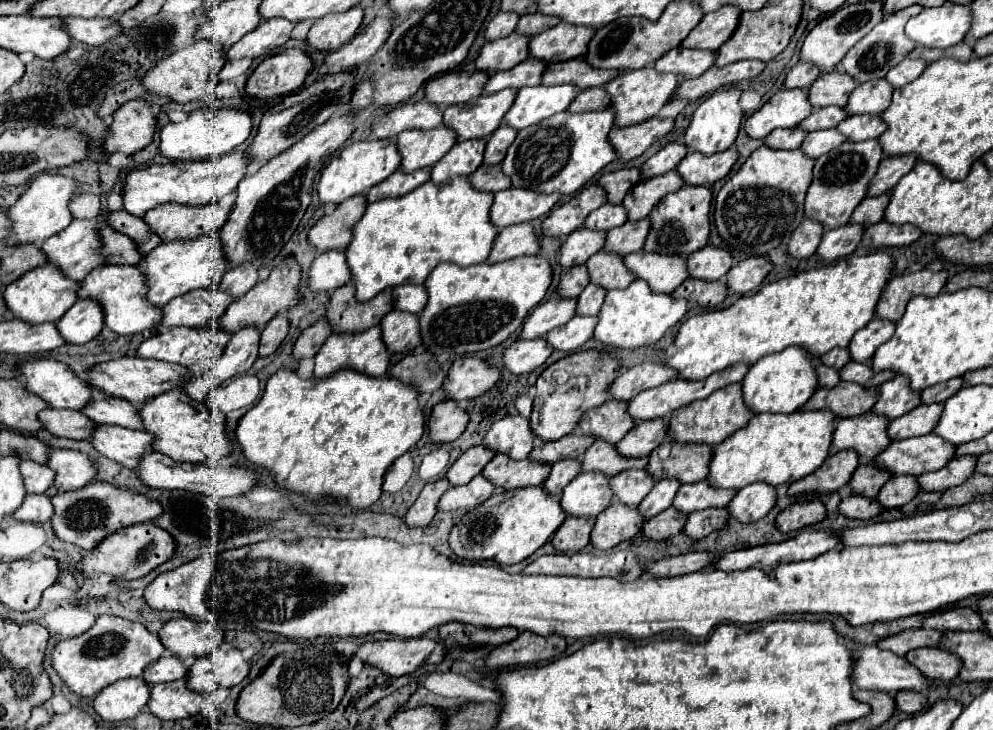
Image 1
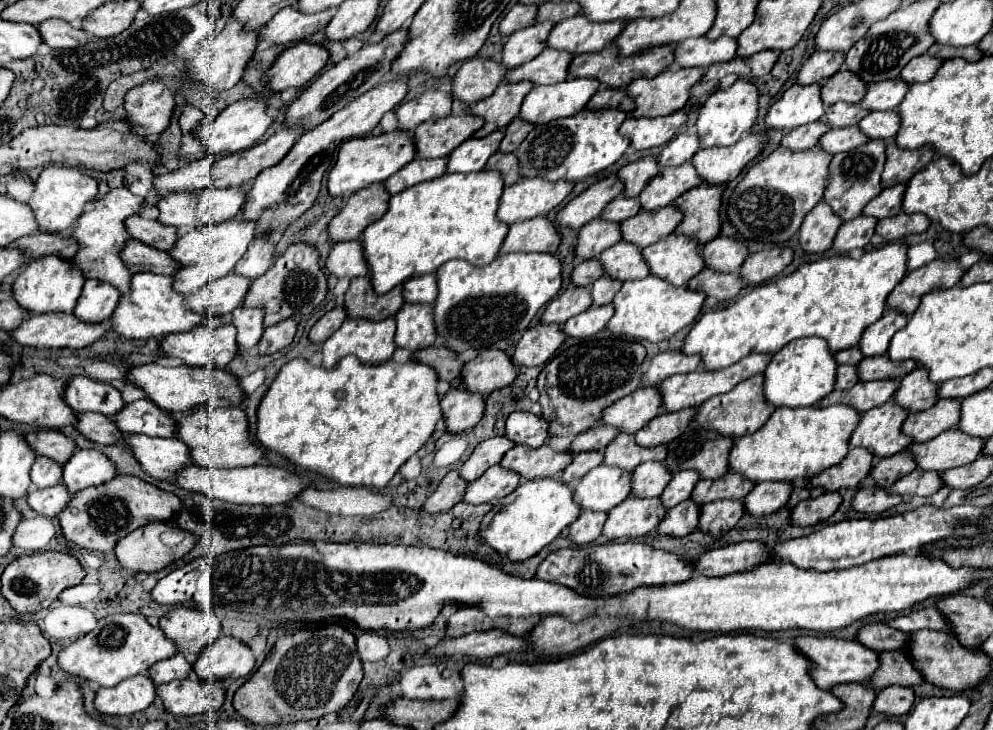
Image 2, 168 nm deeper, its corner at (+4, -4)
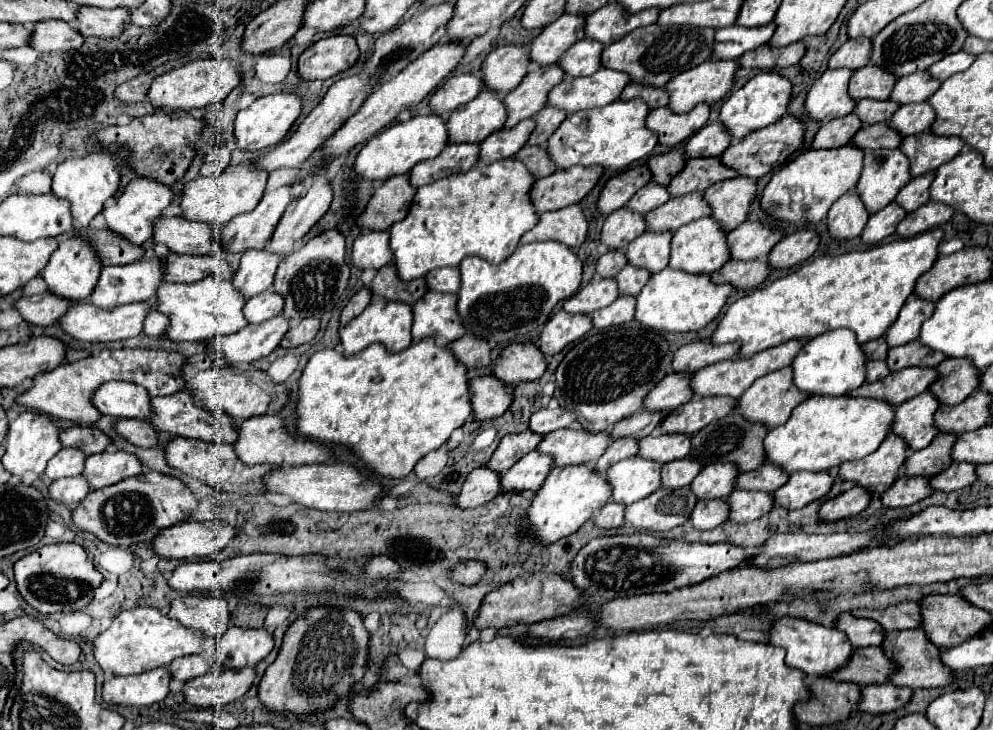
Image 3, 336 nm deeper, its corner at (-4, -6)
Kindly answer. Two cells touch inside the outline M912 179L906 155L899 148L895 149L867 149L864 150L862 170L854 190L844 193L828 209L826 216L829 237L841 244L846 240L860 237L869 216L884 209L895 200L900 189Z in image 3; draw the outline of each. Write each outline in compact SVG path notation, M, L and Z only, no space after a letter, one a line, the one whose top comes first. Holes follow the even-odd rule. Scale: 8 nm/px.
M899 148L867 149L854 192L871 216L892 203L910 179L907 157Z
M854 190L844 193L828 209L826 216L829 237L841 244L846 240L860 237L869 214Z

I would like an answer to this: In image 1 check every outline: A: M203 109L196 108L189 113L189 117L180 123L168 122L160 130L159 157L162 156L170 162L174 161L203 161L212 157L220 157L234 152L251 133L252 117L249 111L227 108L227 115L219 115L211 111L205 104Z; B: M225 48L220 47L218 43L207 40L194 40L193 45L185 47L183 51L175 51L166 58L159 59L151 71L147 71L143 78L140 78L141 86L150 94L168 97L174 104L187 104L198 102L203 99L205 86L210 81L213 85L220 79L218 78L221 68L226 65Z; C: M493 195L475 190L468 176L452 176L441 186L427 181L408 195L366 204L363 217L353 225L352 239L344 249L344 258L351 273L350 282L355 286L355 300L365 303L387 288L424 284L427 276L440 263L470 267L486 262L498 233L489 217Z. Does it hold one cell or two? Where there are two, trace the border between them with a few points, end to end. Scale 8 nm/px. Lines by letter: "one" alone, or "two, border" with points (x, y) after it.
A: one
B: one
C: one

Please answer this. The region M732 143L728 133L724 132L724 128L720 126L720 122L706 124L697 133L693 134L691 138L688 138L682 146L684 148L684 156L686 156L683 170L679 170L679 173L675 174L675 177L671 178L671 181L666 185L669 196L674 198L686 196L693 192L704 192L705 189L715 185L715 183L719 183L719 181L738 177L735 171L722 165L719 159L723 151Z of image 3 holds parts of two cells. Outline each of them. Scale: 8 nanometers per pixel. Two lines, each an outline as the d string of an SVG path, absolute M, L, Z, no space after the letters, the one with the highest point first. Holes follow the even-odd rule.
M720 122L706 124L683 144L686 158L719 157L732 144Z
M719 157L686 158L683 170L671 178L666 189L671 198L682 197L693 192L704 192L719 181L735 177L738 177L737 173L722 165Z

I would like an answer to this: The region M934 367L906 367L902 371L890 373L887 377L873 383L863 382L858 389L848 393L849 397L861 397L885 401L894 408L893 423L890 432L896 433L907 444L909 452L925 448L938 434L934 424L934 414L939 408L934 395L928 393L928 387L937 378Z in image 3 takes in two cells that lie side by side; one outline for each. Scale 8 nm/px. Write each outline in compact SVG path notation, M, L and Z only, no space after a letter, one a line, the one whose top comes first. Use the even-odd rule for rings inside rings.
M906 367L902 371L890 373L882 380L863 382L858 389L849 392L848 396L885 401L894 408L928 391L937 376L934 367Z
M925 391L894 407L890 432L896 433L907 444L909 452L925 448L938 434L934 414L939 408L934 395Z

